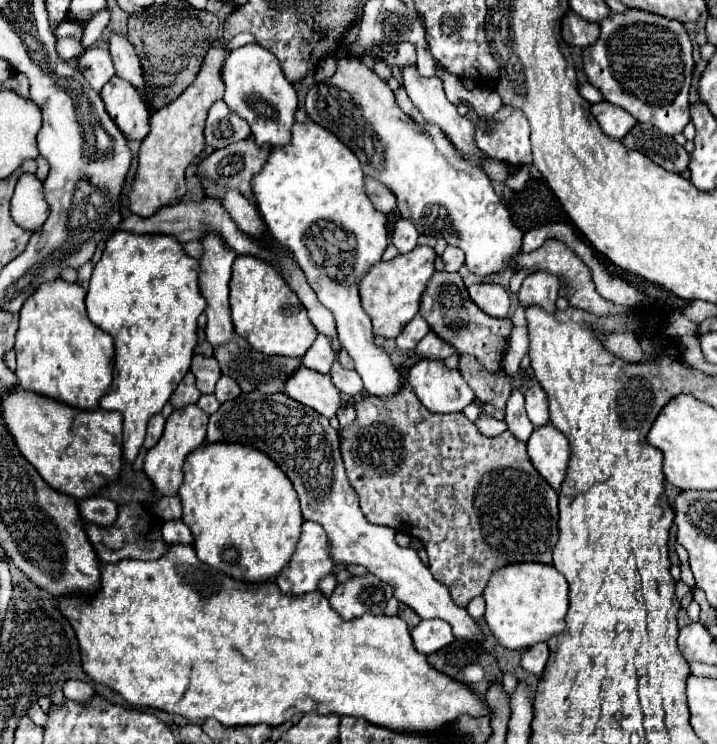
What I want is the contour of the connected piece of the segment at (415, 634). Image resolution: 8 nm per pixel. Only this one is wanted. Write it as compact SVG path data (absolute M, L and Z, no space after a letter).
M422 620L410 634L414 640L414 648L422 654L438 652L454 640L450 624L444 620Z

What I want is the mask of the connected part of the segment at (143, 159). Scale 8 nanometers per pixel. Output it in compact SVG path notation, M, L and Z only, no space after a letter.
M210 48L202 68L198 72L198 78L182 92L180 98L176 98L172 104L160 108L150 118L150 134L142 142L138 150L138 170L134 174L132 192L128 194L128 208L130 212L150 218L156 210L174 204L186 194L186 168L194 158L198 158L204 150L204 120L208 114L208 108L222 100L224 86L222 76L218 74L222 66L222 58L228 54L226 48Z

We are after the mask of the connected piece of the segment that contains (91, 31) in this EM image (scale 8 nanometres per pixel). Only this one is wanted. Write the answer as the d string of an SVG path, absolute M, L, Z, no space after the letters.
M104 8L86 24L86 32L84 32L84 38L82 38L82 50L90 48L100 38L100 34L108 26L108 22L110 22L110 12L108 12L108 8Z

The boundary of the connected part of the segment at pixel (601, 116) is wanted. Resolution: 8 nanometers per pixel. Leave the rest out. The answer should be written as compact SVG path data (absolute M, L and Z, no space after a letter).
M608 102L592 104L590 112L596 118L596 122L600 124L602 132L616 140L620 140L622 134L626 134L626 130L630 130L630 126L636 124L636 120L630 118L630 114L626 114L626 110L614 106L614 104L608 104Z

